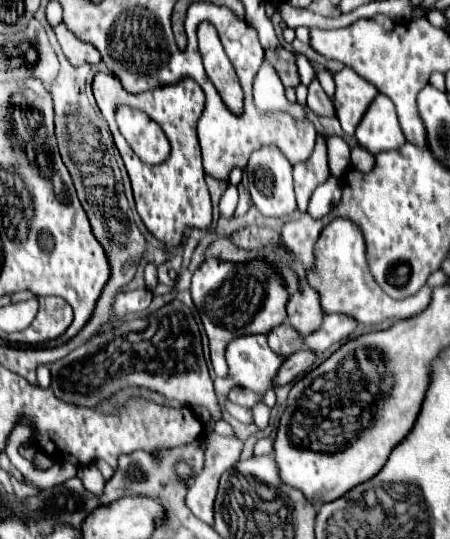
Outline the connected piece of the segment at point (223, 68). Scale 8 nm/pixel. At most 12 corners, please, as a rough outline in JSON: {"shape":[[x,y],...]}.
{"shape":[[215,25],[197,29],[207,77],[241,113],[243,91]]}

